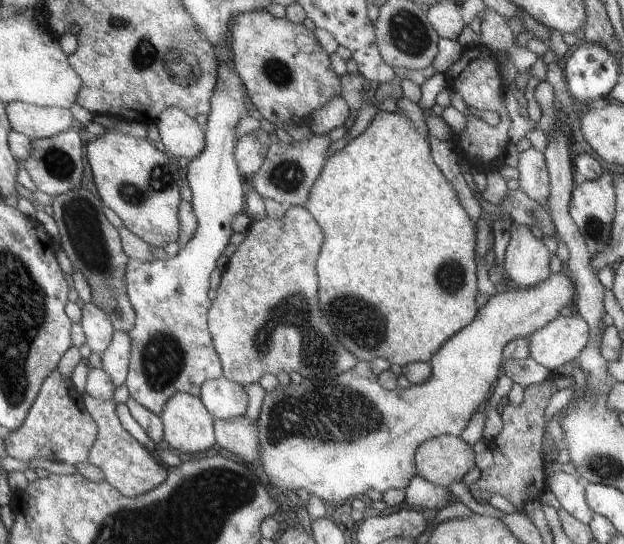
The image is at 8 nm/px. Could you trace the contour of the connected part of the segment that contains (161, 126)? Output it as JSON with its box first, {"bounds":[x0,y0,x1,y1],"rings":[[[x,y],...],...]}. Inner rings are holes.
{"bounds":[155,107,205,160],"rings":[[[169,107],[162,110],[155,124],[161,135],[161,142],[175,158],[191,160],[205,150],[202,127],[181,108]]]}

